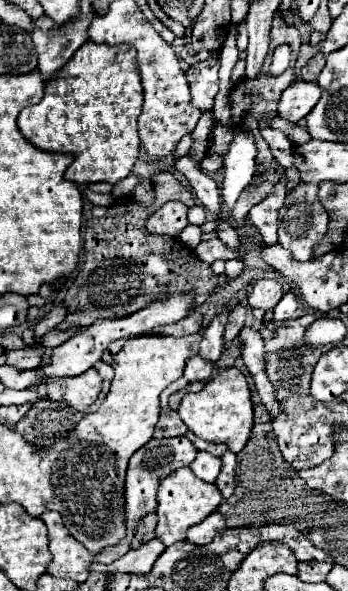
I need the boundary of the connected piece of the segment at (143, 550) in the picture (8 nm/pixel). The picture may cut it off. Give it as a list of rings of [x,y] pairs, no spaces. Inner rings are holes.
[[[155,538],[137,550],[129,550],[123,558],[113,562],[111,566],[95,564],[93,570],[97,570],[97,572],[113,572],[115,570],[115,572],[129,572],[129,574],[145,574],[151,570],[151,566],[155,564],[155,558],[159,558],[159,554],[163,554],[163,550],[165,550],[165,544],[159,538]]]

